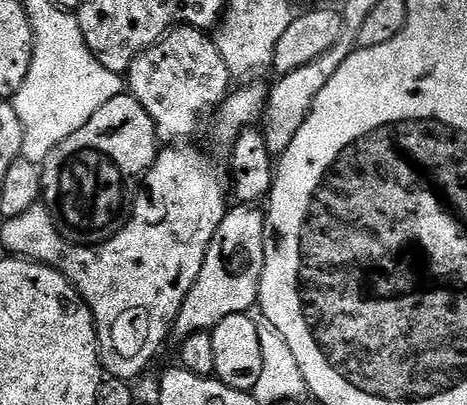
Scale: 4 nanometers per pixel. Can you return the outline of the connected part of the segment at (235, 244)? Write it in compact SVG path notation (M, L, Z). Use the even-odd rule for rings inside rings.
M241 203L228 207L221 226L217 226L217 234L213 234L213 242L209 242L205 266L201 266L201 274L197 274L197 282L193 282L193 290L189 290L177 314L173 329L176 337L210 332L225 322L225 318L250 313L258 305L261 270L265 266L266 229L267 218L262 207Z

